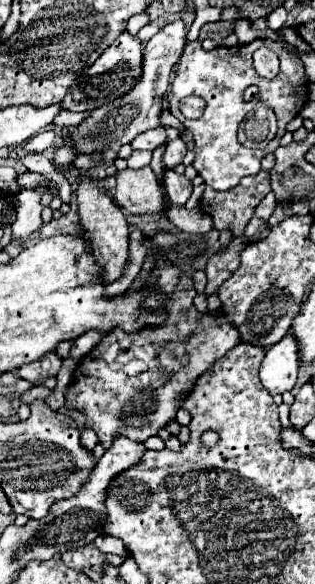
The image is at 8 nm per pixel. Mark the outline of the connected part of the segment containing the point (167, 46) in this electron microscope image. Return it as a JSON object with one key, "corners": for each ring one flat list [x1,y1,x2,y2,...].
{"corners":[[175,19,167,23,159,33,155,33,143,49,143,81,131,89,131,93,119,97,117,101,111,101,99,109,95,109,87,119,81,121,81,125,71,129,71,139,75,149,71,149,69,143,63,143,63,147,57,149,55,163,69,167,73,163,73,153,103,153,103,163,111,163,117,159,119,147,123,143,131,143,139,133,159,125,159,113,161,113,161,99,165,91,169,89,169,77,173,73,175,63,181,57,183,45,185,45,185,23,183,19]]}

